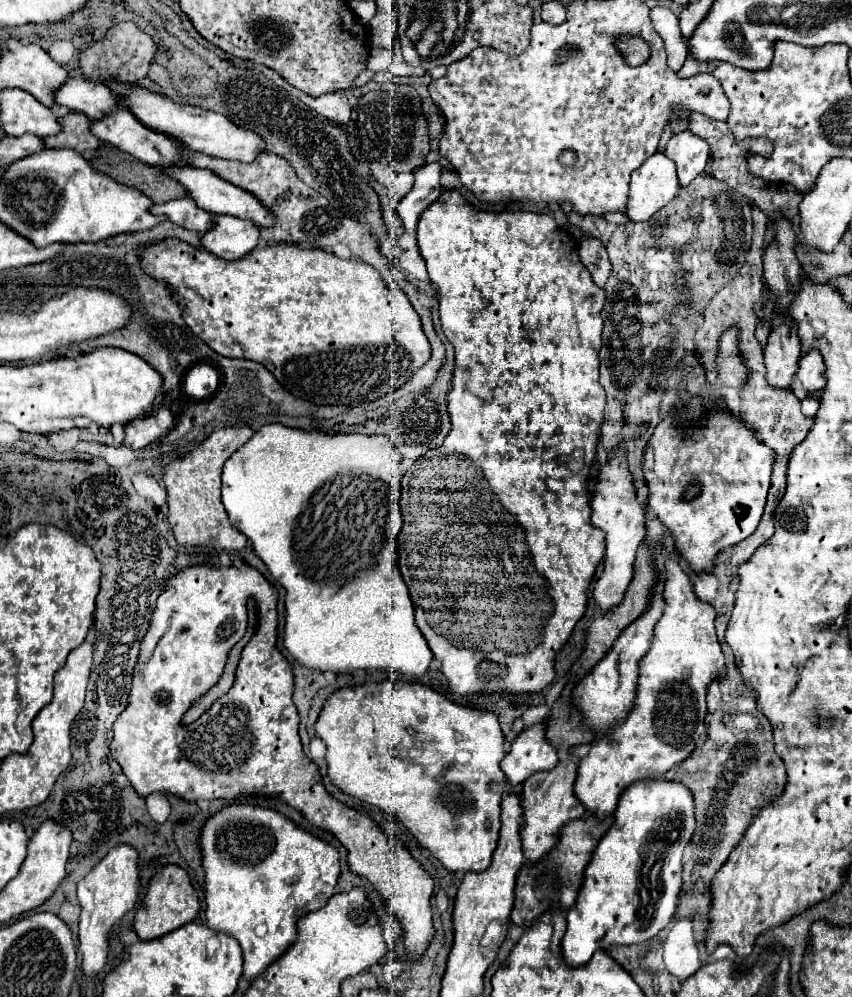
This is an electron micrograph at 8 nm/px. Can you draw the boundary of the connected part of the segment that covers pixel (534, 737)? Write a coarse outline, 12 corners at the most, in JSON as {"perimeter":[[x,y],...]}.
{"perimeter":[[546,719],[522,729],[502,759],[510,785],[558,763]]}

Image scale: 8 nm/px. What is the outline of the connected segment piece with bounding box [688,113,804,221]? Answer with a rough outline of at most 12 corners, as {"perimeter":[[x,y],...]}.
{"perimeter":[[690,113],[690,131],[710,145],[708,173],[750,199],[768,219],[800,215],[802,193],[748,171],[765,137],[736,143],[724,121]]}

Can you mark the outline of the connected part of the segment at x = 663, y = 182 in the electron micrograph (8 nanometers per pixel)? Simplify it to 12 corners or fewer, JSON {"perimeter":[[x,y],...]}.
{"perimeter":[[654,153],[632,173],[624,215],[648,221],[676,197],[676,165]]}

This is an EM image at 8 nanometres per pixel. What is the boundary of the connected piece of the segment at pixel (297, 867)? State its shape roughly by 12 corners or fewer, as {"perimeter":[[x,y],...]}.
{"perimeter":[[270,807],[200,829],[206,923],[252,981],[336,893],[340,855]]}

